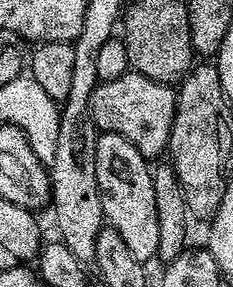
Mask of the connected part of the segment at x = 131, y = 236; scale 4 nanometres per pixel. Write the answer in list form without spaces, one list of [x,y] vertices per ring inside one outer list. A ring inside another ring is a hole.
[[[100,132],[95,143],[95,166],[104,222],[115,229],[117,235],[121,235],[121,239],[137,260],[150,262],[150,257],[154,258],[158,254],[161,231],[157,224],[157,199],[153,199],[152,166],[148,158],[143,157],[141,151],[137,151],[137,147],[133,147],[133,143],[129,143],[129,139],[125,139],[120,133]]]

